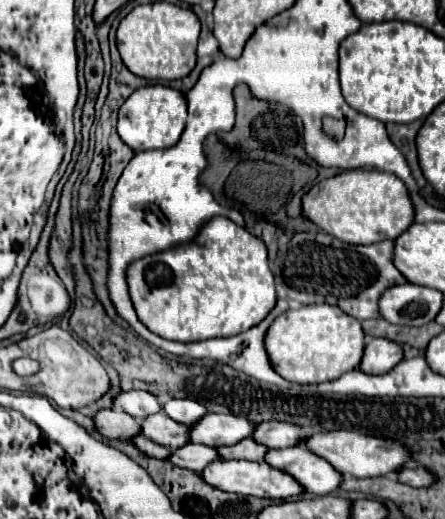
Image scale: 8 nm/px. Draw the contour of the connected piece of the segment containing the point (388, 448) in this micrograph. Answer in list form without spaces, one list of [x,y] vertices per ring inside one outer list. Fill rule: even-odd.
[[[330,430],[330,432],[310,434],[300,444],[312,450],[316,456],[330,462],[336,470],[340,470],[342,476],[354,476],[354,478],[384,476],[388,472],[398,472],[406,462],[410,462],[410,452],[400,442],[380,440],[352,430]]]

